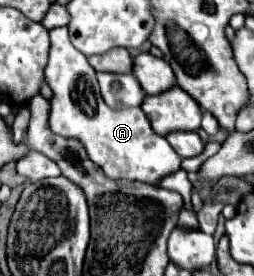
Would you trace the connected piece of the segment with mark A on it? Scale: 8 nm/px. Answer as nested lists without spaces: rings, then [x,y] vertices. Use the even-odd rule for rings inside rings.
[[[55,28],[51,34],[49,62],[45,66],[45,82],[51,86],[53,96],[49,100],[49,130],[63,138],[75,138],[87,150],[89,160],[97,164],[111,180],[133,180],[151,186],[175,174],[181,168],[181,156],[169,146],[163,136],[157,136],[149,124],[149,118],[141,108],[109,108],[101,94],[95,70],[89,68],[87,56],[83,56],[69,40],[67,28]]]

